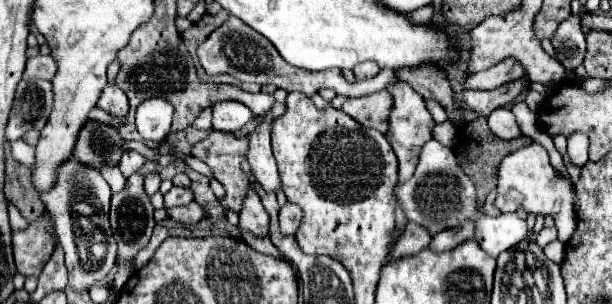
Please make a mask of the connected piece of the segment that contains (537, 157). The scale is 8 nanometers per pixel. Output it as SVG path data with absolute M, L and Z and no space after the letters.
M531 143L503 159L499 165L499 185L497 185L497 201L495 207L503 213L513 213L517 209L525 209L533 215L551 215L555 219L555 227L559 233L559 241L569 241L571 233L575 231L575 211L573 211L573 183L565 179L565 175L549 163L547 151Z

